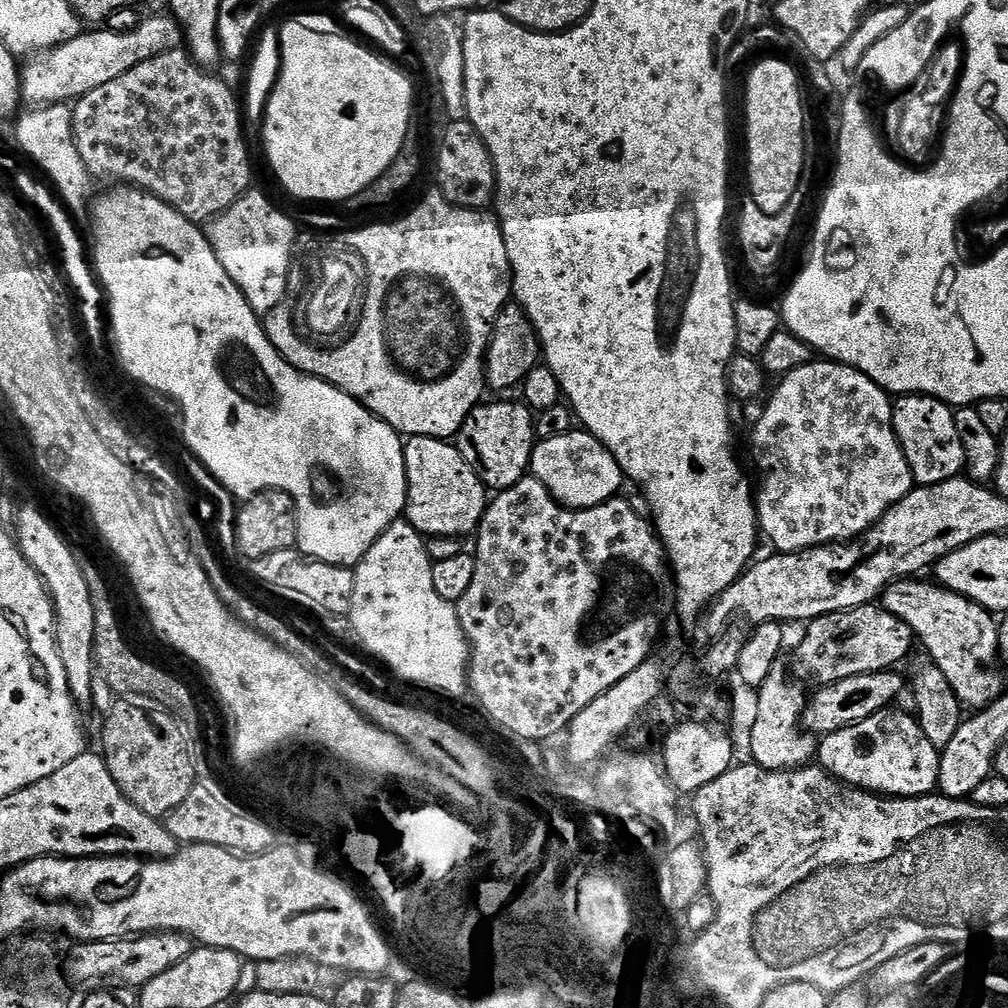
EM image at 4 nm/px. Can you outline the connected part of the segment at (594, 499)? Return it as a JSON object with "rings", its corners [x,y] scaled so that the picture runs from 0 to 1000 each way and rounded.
{"rings":[[[568,427],[554,435],[535,438],[528,445],[526,468],[533,476],[540,479],[542,486],[561,504],[588,504],[599,500],[608,495],[614,489],[611,487],[621,480],[619,467],[615,465],[610,454],[582,427]]]}

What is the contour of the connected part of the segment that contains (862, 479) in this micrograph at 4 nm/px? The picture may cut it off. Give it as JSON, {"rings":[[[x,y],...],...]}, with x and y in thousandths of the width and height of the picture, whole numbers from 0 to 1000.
{"rings":[[[816,355],[781,369],[771,381],[774,382],[770,390],[758,401],[756,415],[745,422],[753,527],[770,548],[794,548],[797,544],[811,544],[813,540],[846,536],[868,522],[907,483],[899,450],[885,425],[886,398],[859,371]]]}

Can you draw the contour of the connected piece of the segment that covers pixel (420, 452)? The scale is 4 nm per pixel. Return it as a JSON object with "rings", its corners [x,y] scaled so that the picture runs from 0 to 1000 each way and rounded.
{"rings":[[[426,433],[408,434],[401,441],[401,465],[405,475],[403,515],[414,529],[422,533],[450,532],[471,529],[486,499],[485,485],[462,462],[462,454],[451,439]]]}

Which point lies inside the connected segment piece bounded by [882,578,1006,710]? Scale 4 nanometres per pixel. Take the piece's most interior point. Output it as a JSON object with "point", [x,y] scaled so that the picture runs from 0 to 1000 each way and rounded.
{"point":[953,632]}

